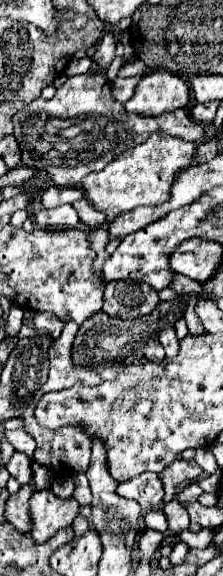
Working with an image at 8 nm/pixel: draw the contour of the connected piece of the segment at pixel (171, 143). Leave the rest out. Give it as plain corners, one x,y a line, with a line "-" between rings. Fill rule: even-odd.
163,133
152,134
144,143
126,151
106,169
88,175
82,181
88,201
94,209
106,213
106,223
112,223
120,213
136,209
140,205
160,205
170,199
170,191
176,179
176,173
193,164
197,146
179,137

